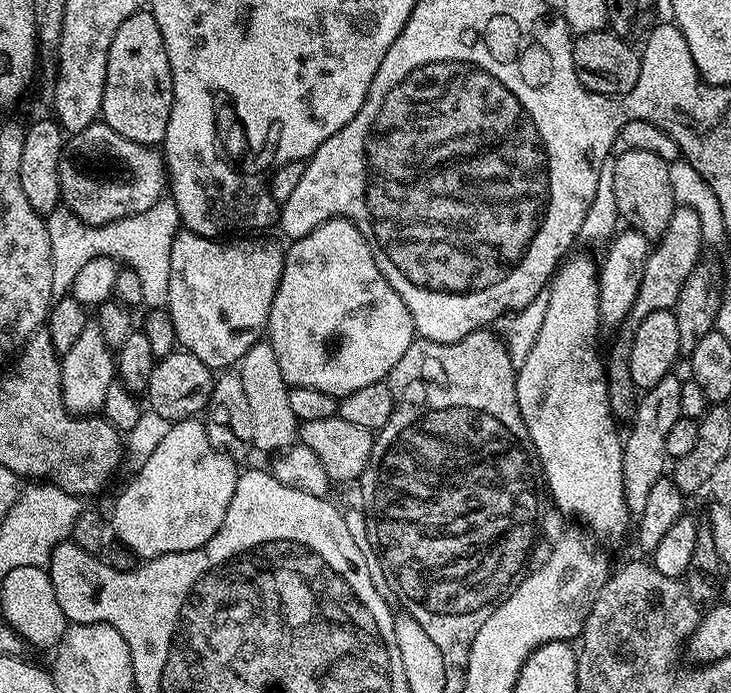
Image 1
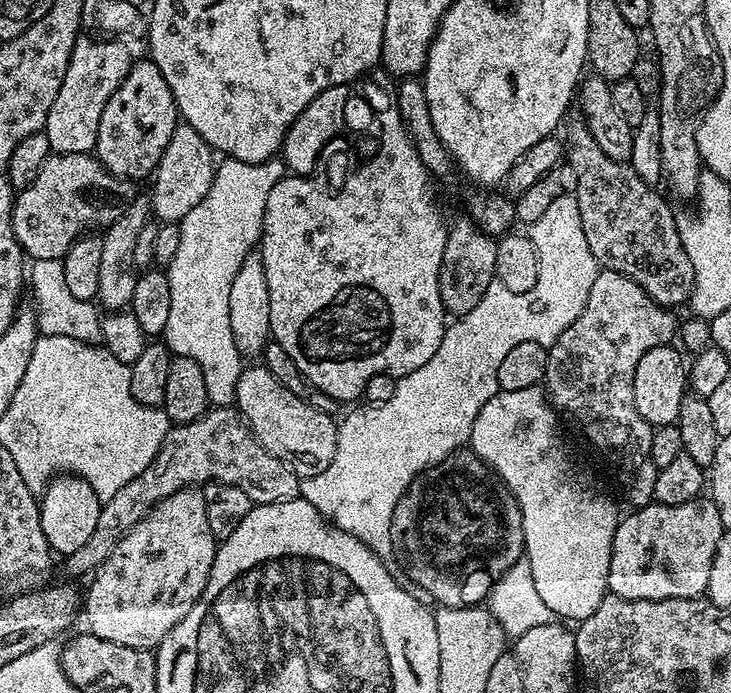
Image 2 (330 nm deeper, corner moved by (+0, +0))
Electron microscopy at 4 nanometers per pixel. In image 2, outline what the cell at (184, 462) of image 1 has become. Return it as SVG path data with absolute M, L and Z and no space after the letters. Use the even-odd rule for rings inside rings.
M185 490L168 496L116 543L114 554L110 554L110 558L106 562L102 562L102 566L96 569L91 577L92 585L89 586L88 592L86 588L86 599L82 604L86 616L88 612L87 631L98 638L106 638L106 642L119 642L122 646L141 650L155 649L156 645L162 642L162 638L166 638L166 634L170 634L170 630L174 630L174 626L178 626L178 622L182 622L182 618L186 618L186 614L194 606L194 602L198 602L198 598L210 578L210 566L214 566L217 547L218 542L214 538L214 534L210 534L210 522L206 522L206 506L203 495L196 490Z

